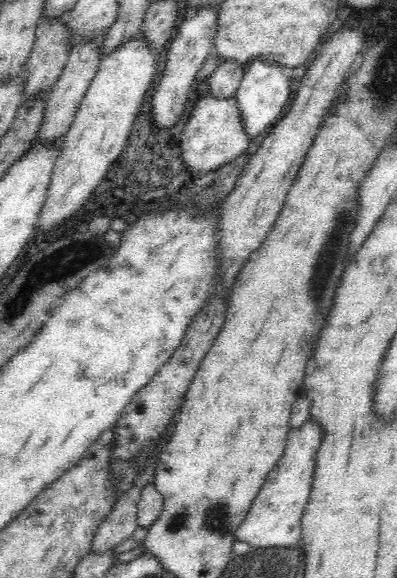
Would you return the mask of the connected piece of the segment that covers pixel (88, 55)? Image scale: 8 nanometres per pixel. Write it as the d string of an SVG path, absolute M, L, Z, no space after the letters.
M101 38L93 41L79 41L75 48L70 51L69 60L67 60L67 64L65 64L65 68L61 72L61 77L49 91L47 102L45 102L43 120L39 124L39 132L37 132L37 138L34 141L35 145L48 147L51 143L63 142L64 135L71 128L76 110L100 67L102 61L101 53L99 53L100 42Z

